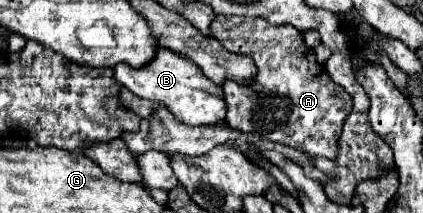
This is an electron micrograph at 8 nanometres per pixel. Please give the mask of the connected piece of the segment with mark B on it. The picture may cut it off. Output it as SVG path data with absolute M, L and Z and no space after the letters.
M158 47L154 59L142 65L140 69L134 69L126 63L118 63L114 67L114 79L126 89L130 89L134 95L168 107L180 123L214 125L216 121L226 117L226 103L220 87L214 85L210 79L206 79L202 71L196 65L192 65L184 55L174 53L170 49Z

